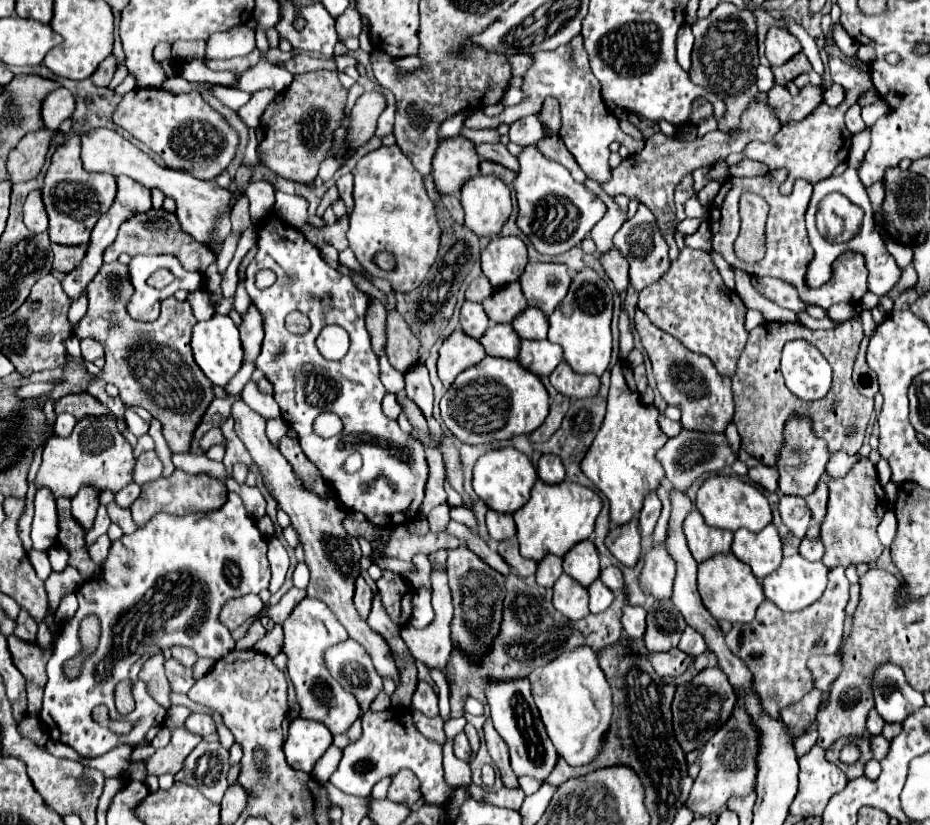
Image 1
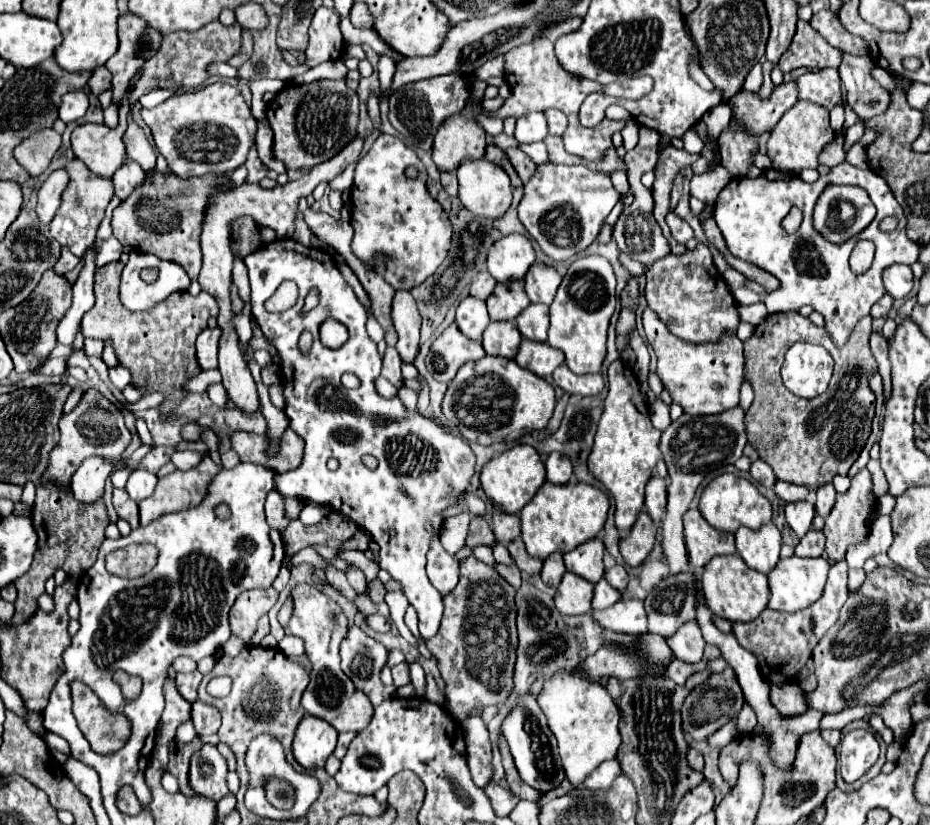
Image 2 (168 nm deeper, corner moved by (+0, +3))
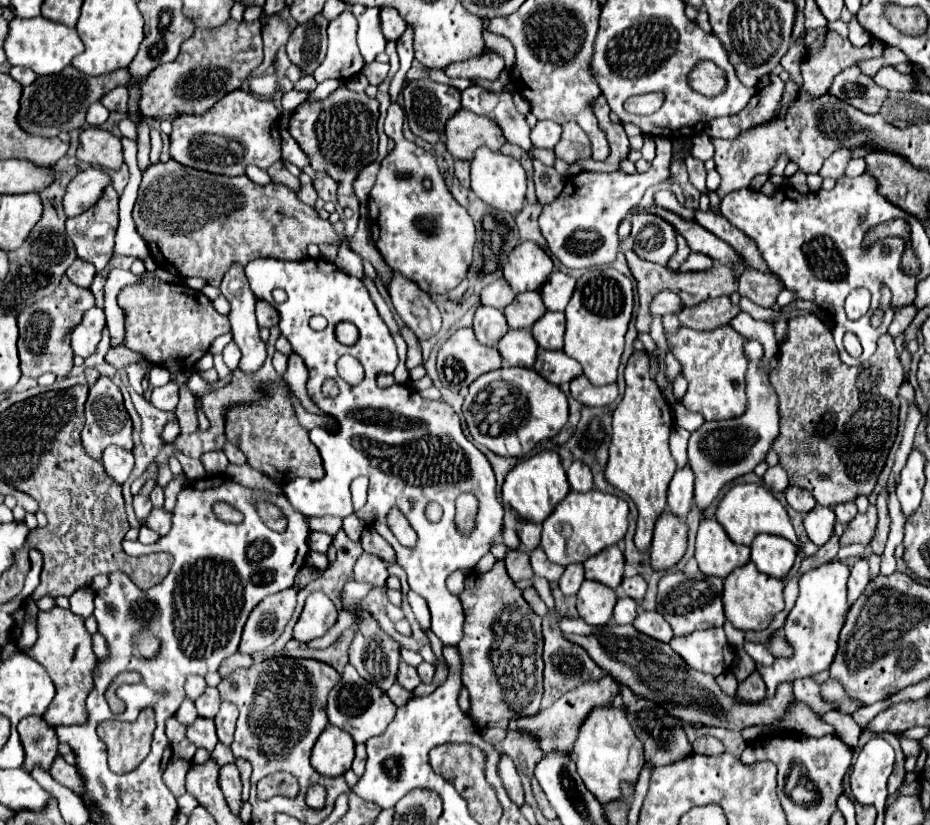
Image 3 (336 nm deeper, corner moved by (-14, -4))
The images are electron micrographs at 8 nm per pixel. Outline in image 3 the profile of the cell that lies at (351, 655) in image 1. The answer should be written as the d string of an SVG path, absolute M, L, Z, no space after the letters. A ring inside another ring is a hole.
M356 606L356 608L350 608L350 612L362 618L360 628L354 634L354 640L348 648L350 664L358 670L358 674L364 680L368 680L370 684L374 684L386 692L396 682L396 670L398 670L398 662L400 662L400 644L392 636L388 636L366 610L358 612L358 606Z

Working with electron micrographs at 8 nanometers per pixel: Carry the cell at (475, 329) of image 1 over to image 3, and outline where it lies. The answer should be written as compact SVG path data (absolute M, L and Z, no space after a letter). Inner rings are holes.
M478 306L474 316L474 334L484 346L496 346L498 340L508 332L506 318L500 310L490 306Z

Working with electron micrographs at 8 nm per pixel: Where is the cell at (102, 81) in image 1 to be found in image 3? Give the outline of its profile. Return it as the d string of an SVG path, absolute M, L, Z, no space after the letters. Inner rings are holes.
M120 86L120 88L114 88L112 92L108 92L100 102L108 108L108 110L116 110L116 112L122 112L122 114L128 114L130 112L130 106L128 106L128 100L130 100L130 94L128 94L128 88Z

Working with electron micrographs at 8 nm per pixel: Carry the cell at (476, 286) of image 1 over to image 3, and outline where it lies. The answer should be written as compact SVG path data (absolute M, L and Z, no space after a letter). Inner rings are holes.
M500 278L500 280L496 280L494 284L490 284L490 286L486 286L482 290L482 304L498 308L498 310L504 310L514 300L514 296L516 294L508 286L508 282L504 278Z

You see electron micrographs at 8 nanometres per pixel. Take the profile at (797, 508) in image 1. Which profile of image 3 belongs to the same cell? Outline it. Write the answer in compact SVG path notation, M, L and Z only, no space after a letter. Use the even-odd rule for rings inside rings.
M816 504L814 510L810 510L804 516L804 526L808 532L808 538L816 544L816 546L824 546L830 536L834 534L834 510L832 508L824 508L820 504Z

